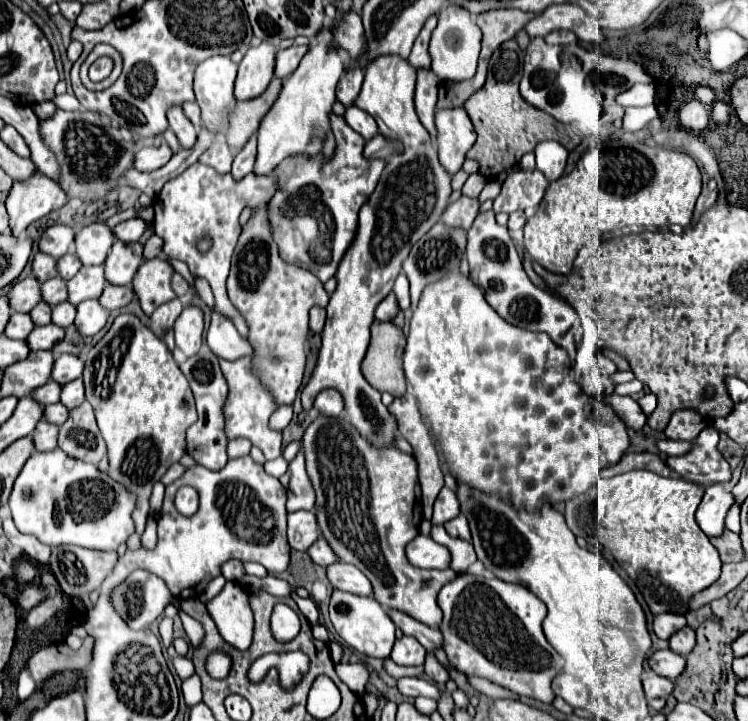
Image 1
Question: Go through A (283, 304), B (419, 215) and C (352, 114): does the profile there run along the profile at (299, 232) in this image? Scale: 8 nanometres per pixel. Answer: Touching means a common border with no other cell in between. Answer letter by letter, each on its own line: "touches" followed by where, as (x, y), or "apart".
A: touches (280, 252)
B: touches (357, 217)
C: touches (354, 129)

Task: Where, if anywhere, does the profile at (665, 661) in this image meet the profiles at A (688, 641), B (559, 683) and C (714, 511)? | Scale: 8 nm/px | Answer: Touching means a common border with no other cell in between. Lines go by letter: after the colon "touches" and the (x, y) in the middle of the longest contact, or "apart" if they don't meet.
A: touches (676, 652)
B: apart
C: apart

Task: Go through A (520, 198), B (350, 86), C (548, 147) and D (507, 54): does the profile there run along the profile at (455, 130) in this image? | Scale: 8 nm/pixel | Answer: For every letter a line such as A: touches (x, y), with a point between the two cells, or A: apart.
A: apart
B: apart
C: apart
D: touches (473, 128)

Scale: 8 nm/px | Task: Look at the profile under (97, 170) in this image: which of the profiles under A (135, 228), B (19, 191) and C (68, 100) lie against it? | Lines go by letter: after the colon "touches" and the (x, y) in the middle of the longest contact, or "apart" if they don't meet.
A: apart
B: touches (63, 190)
C: touches (67, 111)

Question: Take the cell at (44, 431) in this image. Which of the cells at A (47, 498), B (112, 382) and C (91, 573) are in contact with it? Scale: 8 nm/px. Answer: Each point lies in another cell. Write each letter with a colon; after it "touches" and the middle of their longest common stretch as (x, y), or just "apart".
A: touches (46, 450)
B: apart
C: apart

